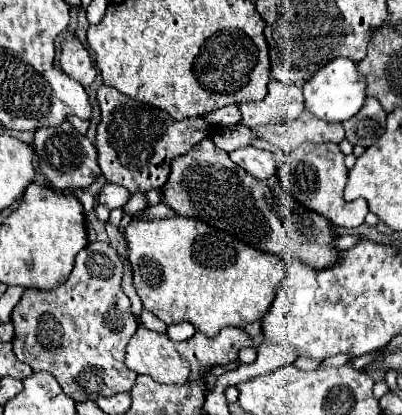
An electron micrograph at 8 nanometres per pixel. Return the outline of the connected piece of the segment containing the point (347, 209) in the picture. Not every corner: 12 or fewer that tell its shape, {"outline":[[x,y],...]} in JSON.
{"outline":[[303,144],[277,170],[283,190],[333,226],[369,206],[345,202],[337,144]]}

